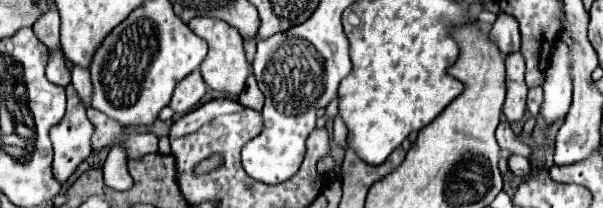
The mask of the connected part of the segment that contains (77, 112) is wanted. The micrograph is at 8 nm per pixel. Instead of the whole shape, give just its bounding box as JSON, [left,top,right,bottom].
[50,84,94,184]

